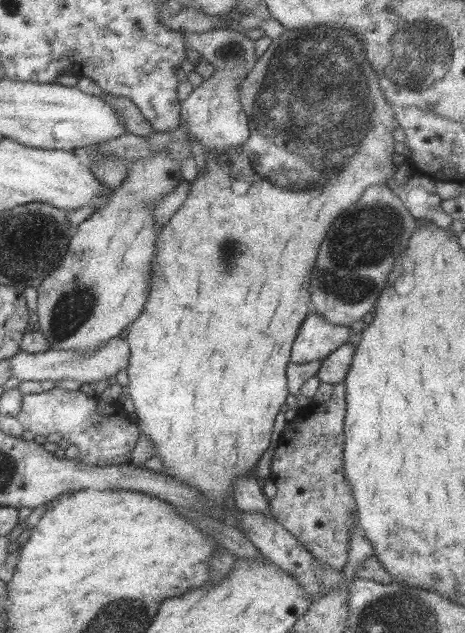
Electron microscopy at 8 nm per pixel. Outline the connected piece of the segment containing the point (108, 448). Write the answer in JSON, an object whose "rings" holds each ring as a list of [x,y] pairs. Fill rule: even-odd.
{"rings":[[[54,387],[52,390],[41,392],[40,394],[23,395],[23,405],[17,414],[17,419],[23,424],[24,431],[30,431],[34,435],[44,435],[59,433],[66,439],[70,446],[74,445],[79,450],[78,462],[98,466],[104,466],[106,460],[125,455],[133,451],[136,447],[141,430],[134,414],[128,413],[120,402],[104,402],[98,396],[89,396],[82,391],[70,391]]]}

